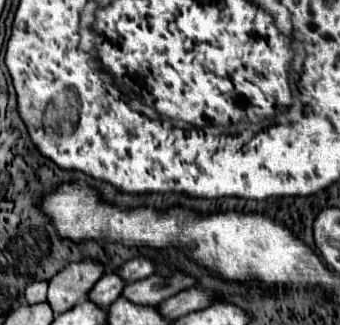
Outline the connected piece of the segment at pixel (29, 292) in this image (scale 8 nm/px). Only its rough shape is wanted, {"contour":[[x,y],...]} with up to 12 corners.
{"contour":[[34,282],[26,288],[28,304],[46,302],[48,282]]}

